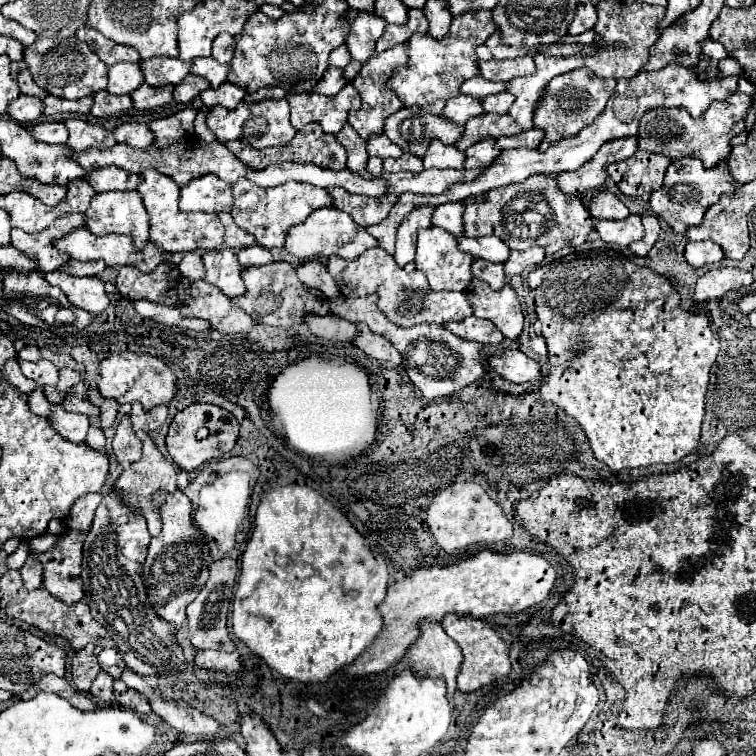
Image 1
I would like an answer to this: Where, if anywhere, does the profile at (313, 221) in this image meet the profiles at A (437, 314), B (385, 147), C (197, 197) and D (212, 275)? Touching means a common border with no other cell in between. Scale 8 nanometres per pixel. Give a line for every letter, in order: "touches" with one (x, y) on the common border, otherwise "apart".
A: touches (351, 258)
B: apart
C: apart
D: apart

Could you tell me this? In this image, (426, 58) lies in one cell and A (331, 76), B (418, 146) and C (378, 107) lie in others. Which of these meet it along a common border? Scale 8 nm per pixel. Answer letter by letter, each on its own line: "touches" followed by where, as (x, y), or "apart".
A: apart
B: touches (423, 110)
C: touches (392, 74)

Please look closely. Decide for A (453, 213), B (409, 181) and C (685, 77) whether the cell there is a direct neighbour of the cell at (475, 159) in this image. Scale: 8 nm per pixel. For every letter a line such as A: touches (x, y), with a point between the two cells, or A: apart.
A: apart
B: touches (472, 169)
C: touches (492, 162)

